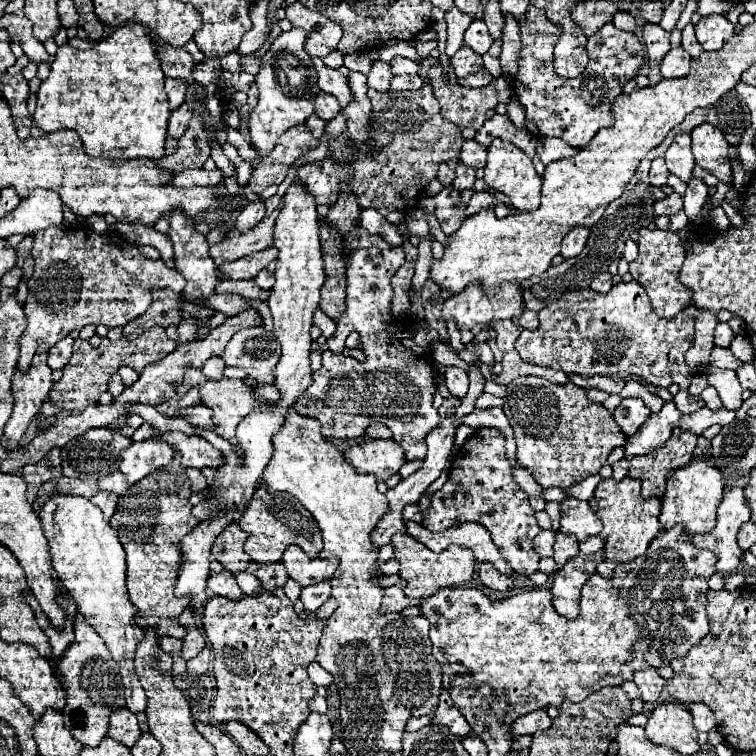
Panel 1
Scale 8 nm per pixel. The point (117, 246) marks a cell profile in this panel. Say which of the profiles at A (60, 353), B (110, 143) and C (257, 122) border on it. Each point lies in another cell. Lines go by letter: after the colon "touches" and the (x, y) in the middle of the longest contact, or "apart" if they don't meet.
A: touches (64, 337)
B: apart
C: apart

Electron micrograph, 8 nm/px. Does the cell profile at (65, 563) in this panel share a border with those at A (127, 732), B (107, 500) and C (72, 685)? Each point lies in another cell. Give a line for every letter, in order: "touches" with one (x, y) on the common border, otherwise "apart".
A: touches (130, 710)
B: touches (99, 509)
C: touches (110, 654)

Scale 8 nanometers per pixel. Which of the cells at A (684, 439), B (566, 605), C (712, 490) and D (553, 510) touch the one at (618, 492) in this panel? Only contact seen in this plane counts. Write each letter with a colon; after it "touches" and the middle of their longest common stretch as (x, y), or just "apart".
A: touches (640, 489)
B: touches (599, 562)
C: touches (659, 515)
D: apart

